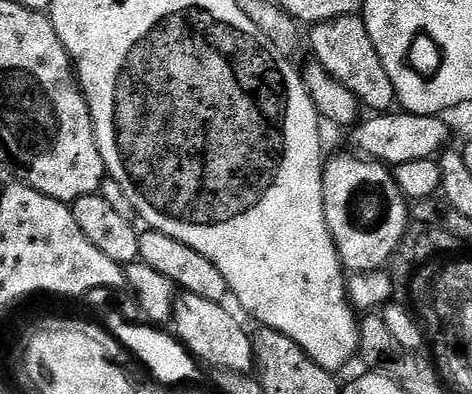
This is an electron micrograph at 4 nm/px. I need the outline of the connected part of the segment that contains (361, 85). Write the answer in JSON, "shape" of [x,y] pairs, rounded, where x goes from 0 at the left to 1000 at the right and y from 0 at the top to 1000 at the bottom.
{"shape":[[[769,41],[718,43],[706,53],[676,53],[659,66],[648,104],[661,112],[667,152],[725,221],[739,226],[761,251],[765,269],[790,289],[824,284],[841,264],[835,211],[826,211],[826,190],[818,190],[818,170],[809,170],[809,150],[784,99],[784,79],[775,79]]]}

